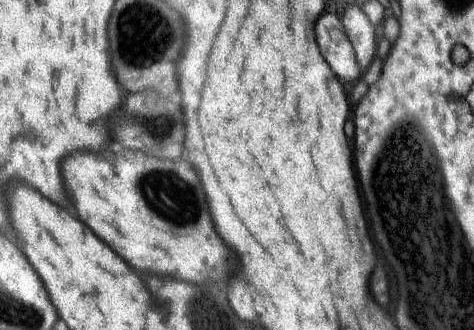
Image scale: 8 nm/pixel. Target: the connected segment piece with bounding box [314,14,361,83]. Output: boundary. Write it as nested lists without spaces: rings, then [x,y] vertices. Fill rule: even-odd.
[[[334,14],[320,16],[314,24],[314,36],[324,60],[330,64],[336,76],[344,82],[358,82],[361,72],[341,20]]]

